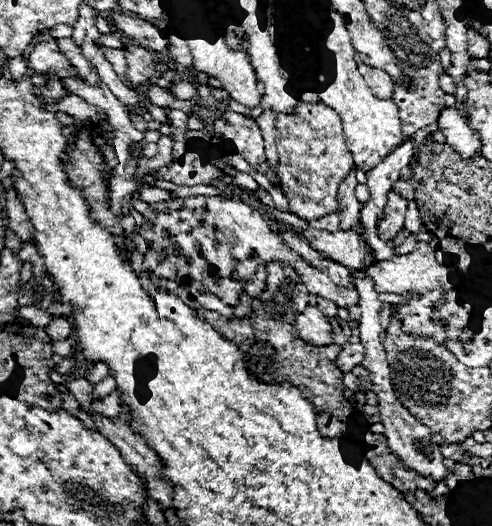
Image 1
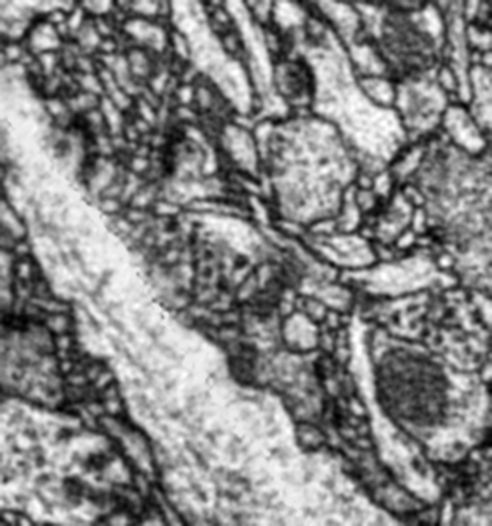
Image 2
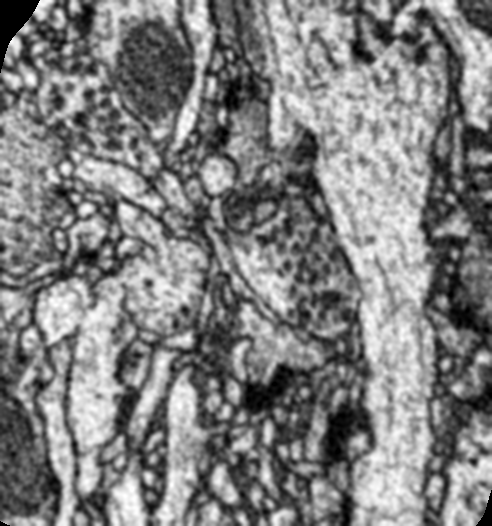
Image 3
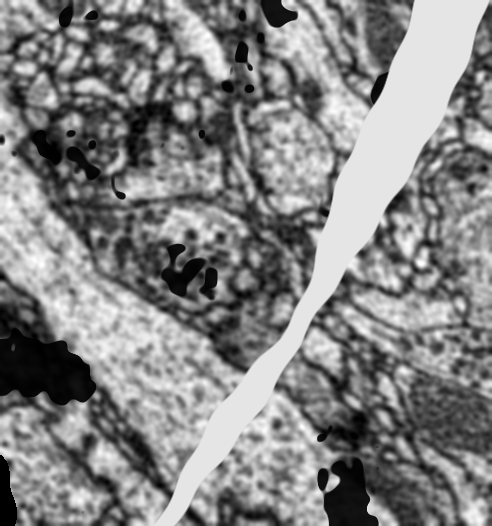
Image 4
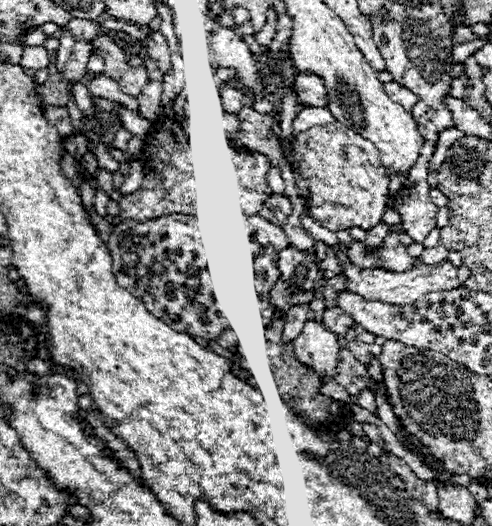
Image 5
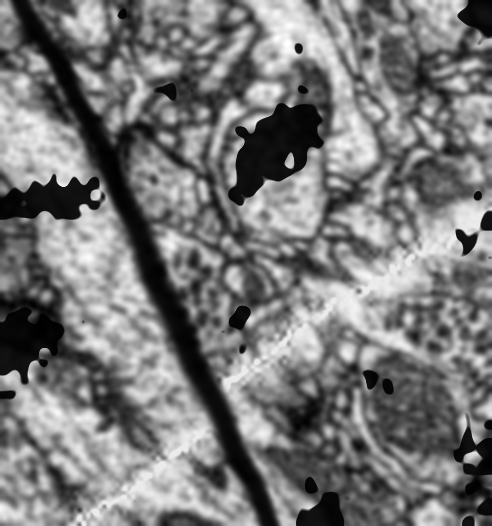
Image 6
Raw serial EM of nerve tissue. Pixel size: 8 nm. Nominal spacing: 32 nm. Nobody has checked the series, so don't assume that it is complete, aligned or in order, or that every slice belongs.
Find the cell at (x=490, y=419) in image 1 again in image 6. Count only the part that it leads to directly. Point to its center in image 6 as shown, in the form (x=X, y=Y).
(x=425, y=419)

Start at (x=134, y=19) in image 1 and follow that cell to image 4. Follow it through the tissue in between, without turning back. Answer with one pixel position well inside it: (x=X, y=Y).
(x=142, y=34)

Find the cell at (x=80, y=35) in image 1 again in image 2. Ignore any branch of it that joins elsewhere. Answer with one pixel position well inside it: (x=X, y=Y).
(x=75, y=20)

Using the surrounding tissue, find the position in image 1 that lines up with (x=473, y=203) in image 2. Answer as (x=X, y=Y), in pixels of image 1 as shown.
(x=460, y=196)

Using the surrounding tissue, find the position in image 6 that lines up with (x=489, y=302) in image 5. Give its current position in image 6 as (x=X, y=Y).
(x=467, y=309)

